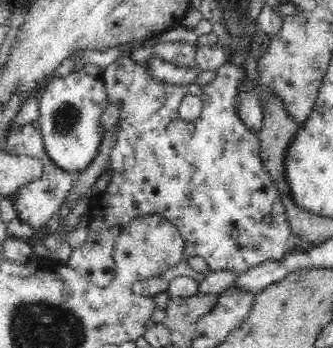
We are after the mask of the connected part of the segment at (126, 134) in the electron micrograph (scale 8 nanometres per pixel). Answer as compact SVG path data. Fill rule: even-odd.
M123 55L119 56L109 67L105 68L101 79L103 79L103 84L105 86L108 101L110 103L118 103L120 105L120 124L118 125L119 131L116 134L117 140L115 141L115 145L110 153L110 167L111 167L111 180L107 185L107 188L104 192L99 195L93 195L90 199L88 209L86 211L88 215L88 234L85 242L78 248L75 248L68 259L68 262L65 263L66 266L71 267L75 272L79 272L80 275L88 280L90 283L97 285L98 287L108 287L116 277L116 260L115 260L115 241L119 235L121 235L121 231L127 227L127 223L129 221L133 221L135 217L139 217L141 215L159 215L160 217L164 217L167 221L170 221L181 234L181 237L184 241L184 252L182 255L182 261L179 262L176 267L165 271L162 275L159 275L156 279L152 280L144 280L141 282L135 283L132 290L134 294L138 294L139 296L146 297L155 297L158 293L167 292L169 285L171 285L171 281L176 279L177 277L191 277L195 279L197 282L204 281L205 275L203 273L197 273L195 269L191 268L191 265L187 261L191 259L191 257L195 257L195 255L199 255L199 257L203 257L207 263L207 267L211 272L221 272L221 271L229 271L237 276L246 273L253 269L253 267L258 267L263 263L263 261L269 261L272 259L273 261L281 261L281 259L285 259L285 255L291 251L291 249L307 249L307 247L313 246L307 244L303 238L299 238L293 230L291 230L291 224L289 224L289 218L287 218L287 214L285 214L285 206L281 202L280 192L275 187L273 180L271 180L271 176L269 176L269 172L265 170L263 167L263 162L261 162L261 156L259 156L259 151L261 151L261 140L259 140L258 131L253 130L253 128L247 126L243 120L241 120L241 116L239 116L239 112L237 112L237 97L239 97L239 85L243 85L243 81L245 81L246 72L243 67L237 67L234 64L231 64L228 61L225 65L221 65L219 70L217 70L217 77L213 79L209 84L203 86L199 84L191 84L191 85L177 85L174 83L167 83L163 80L158 81L154 79L150 75L150 71L147 69L147 62L143 65L139 65L137 61L133 61L131 56ZM185 95L197 95L202 100L202 111L200 116L195 119L193 122L187 122L181 119L179 116L179 105L181 105L181 101L183 101L183 97Z

